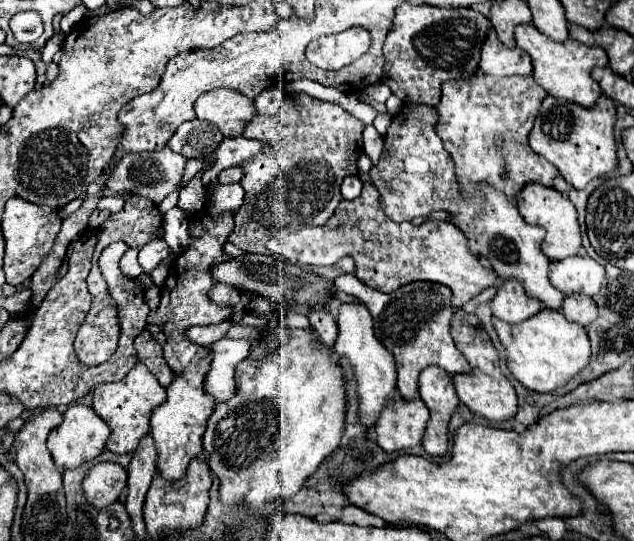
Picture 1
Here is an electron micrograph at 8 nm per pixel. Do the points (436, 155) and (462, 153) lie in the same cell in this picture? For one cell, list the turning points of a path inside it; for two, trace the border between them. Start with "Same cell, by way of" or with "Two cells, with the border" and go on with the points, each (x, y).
Two cells, with the border (439, 116), (438, 123), (435, 125), (435, 133), (440, 137), (443, 147), (446, 148), (449, 155), (453, 158), (456, 174), (464, 193)

